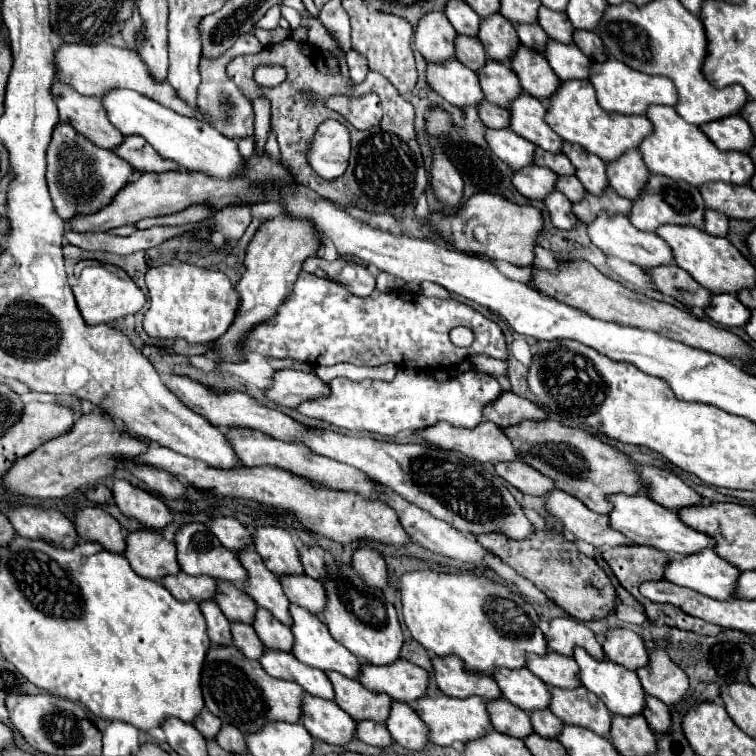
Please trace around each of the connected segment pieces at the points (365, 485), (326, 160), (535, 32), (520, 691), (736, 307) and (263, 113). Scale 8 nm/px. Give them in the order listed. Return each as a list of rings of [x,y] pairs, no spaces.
[[[232,427],[226,429],[224,433],[228,437],[228,443],[232,445],[234,453],[240,457],[242,465],[246,467],[258,467],[258,465],[272,465],[272,467],[280,467],[280,469],[288,469],[296,475],[304,475],[312,481],[320,481],[322,485],[334,487],[334,489],[350,489],[356,493],[362,493],[364,497],[378,497],[374,491],[374,483],[360,473],[358,469],[352,469],[350,465],[344,465],[340,461],[332,461],[324,455],[316,455],[310,449],[304,449],[302,443],[286,443],[274,437],[268,437],[266,433],[254,431],[254,429],[244,429],[244,427]]]
[[[324,121],[312,141],[308,161],[312,169],[324,179],[340,177],[348,167],[350,157],[350,135],[348,129],[338,121]]]
[[[530,23],[530,25],[514,25],[516,33],[518,33],[518,39],[522,45],[530,47],[530,49],[536,49],[536,51],[544,51],[546,47],[546,41],[548,41],[548,35],[544,33],[544,29],[538,25],[538,23]]]
[[[526,667],[496,669],[496,673],[492,673],[492,679],[496,681],[502,697],[514,703],[516,707],[528,713],[534,709],[548,709],[548,703],[550,703],[548,687]]]
[[[718,293],[712,297],[704,313],[722,327],[744,327],[750,319],[750,309],[744,307],[734,293]]]
[[[256,97],[254,105],[254,127],[256,127],[256,151],[264,151],[264,139],[270,129],[270,109],[264,97]]]

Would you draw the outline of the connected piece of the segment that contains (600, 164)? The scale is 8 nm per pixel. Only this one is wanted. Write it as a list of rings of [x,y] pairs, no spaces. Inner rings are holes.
[[[568,141],[562,143],[562,153],[572,161],[574,169],[576,169],[574,175],[580,179],[580,183],[584,185],[584,189],[588,193],[596,195],[608,187],[606,163],[598,155],[592,155],[584,147],[572,145]]]

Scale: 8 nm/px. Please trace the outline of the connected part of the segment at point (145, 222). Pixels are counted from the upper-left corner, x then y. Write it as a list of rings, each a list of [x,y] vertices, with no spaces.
[[[192,205],[186,211],[180,211],[176,215],[164,215],[164,217],[154,217],[154,219],[140,219],[136,223],[136,229],[146,229],[154,225],[186,225],[186,223],[198,223],[204,221],[212,215],[212,209],[206,205]]]

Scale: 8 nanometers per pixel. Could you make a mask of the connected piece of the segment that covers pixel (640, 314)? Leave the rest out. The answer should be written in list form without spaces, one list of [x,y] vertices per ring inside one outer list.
[[[564,261],[558,265],[556,273],[546,271],[546,269],[534,269],[532,283],[542,293],[546,293],[558,301],[564,301],[564,303],[568,303],[580,311],[586,311],[592,317],[598,317],[604,321],[616,321],[616,323],[628,325],[628,327],[650,329],[650,331],[656,331],[660,335],[666,335],[670,339],[676,339],[688,347],[700,347],[704,351],[712,351],[712,353],[722,355],[722,357],[736,361],[736,363],[748,363],[750,359],[754,359],[750,349],[746,347],[746,343],[740,341],[734,333],[724,331],[720,327],[714,327],[708,321],[696,319],[690,313],[686,313],[674,305],[660,303],[660,301],[650,299],[642,293],[634,293],[634,291],[626,289],[624,285],[620,285],[618,281],[602,275],[588,261]]]

